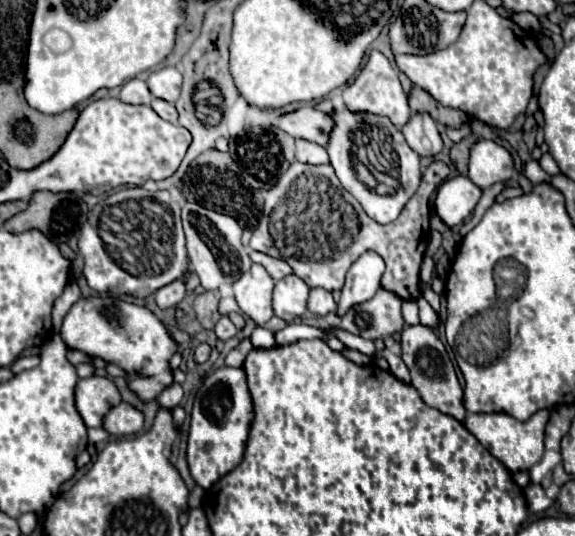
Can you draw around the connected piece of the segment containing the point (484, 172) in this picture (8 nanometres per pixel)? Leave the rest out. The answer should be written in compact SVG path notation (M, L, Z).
M479 139L469 151L469 179L487 189L497 181L507 181L515 173L509 151L495 141Z

